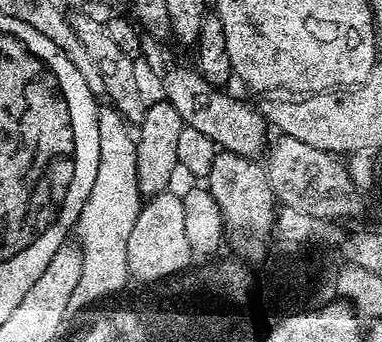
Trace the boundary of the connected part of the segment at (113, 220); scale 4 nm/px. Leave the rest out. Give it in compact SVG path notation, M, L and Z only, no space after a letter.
M111 105L101 106L98 110L97 126L100 138L100 160L96 171L95 182L92 185L91 194L85 201L84 207L78 216L76 233L79 233L79 249L82 250L82 271L72 295L69 299L70 307L84 307L94 303L108 295L118 292L127 282L130 276L127 271L128 240L132 232L133 224L136 223L144 199L139 191L138 180L136 179L136 151L137 140L128 131L125 117Z

